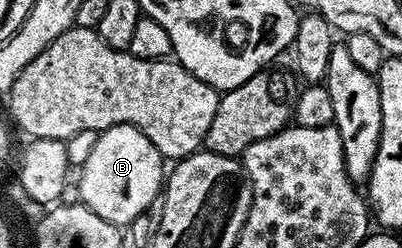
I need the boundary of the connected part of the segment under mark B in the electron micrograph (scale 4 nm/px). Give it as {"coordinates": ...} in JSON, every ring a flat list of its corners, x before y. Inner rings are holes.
{"coordinates":[[116,124,99,134,88,161,80,168,76,182,82,194,81,202,104,221,125,225,152,205,164,187,163,155,145,133,132,124]]}

